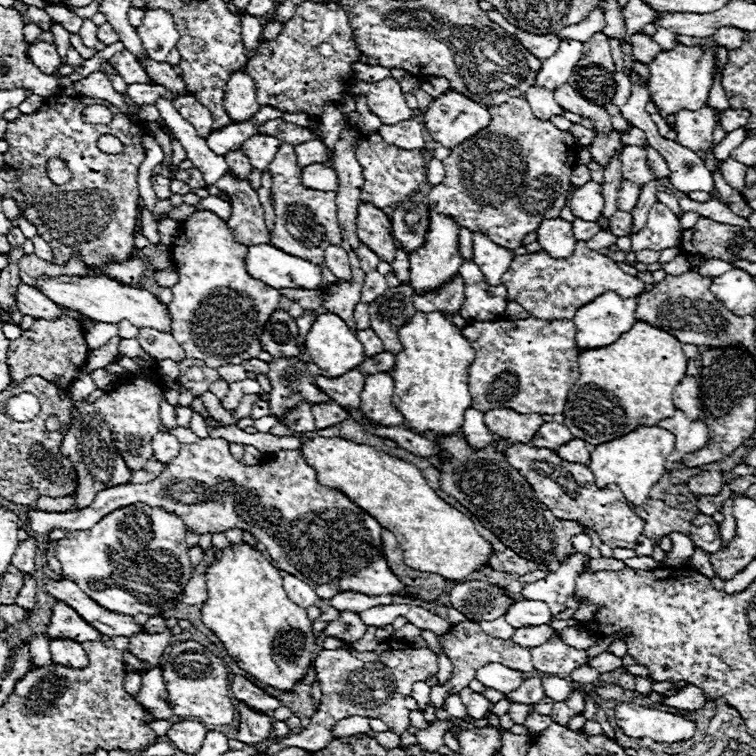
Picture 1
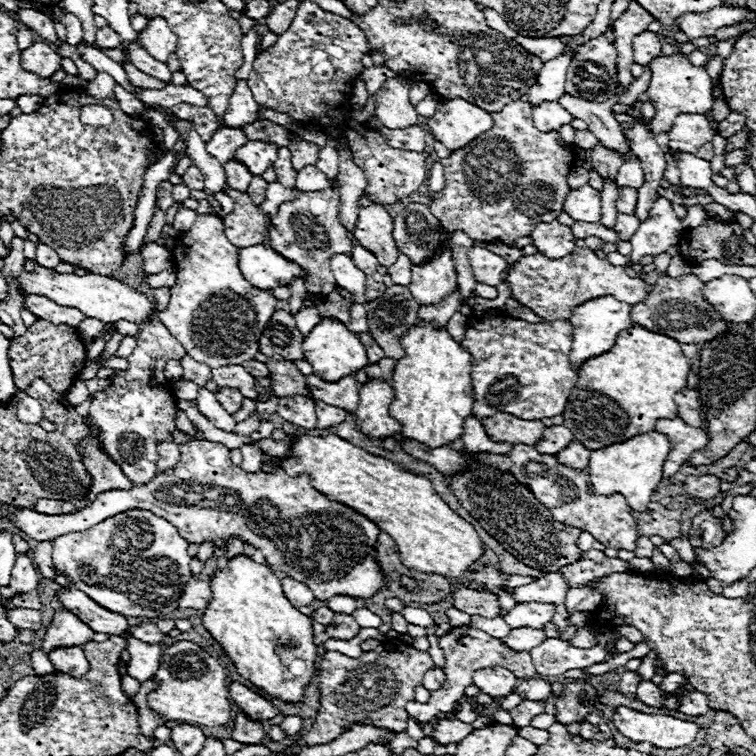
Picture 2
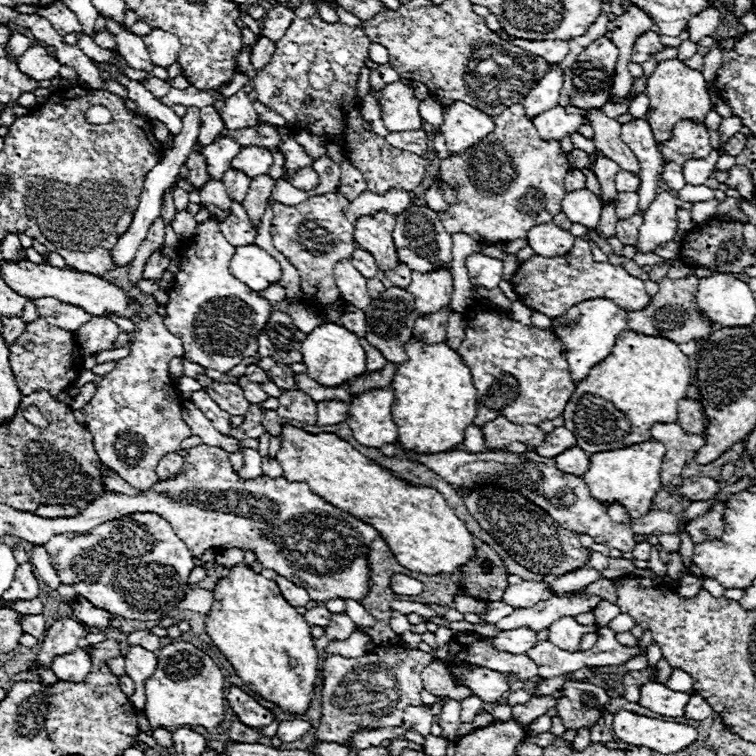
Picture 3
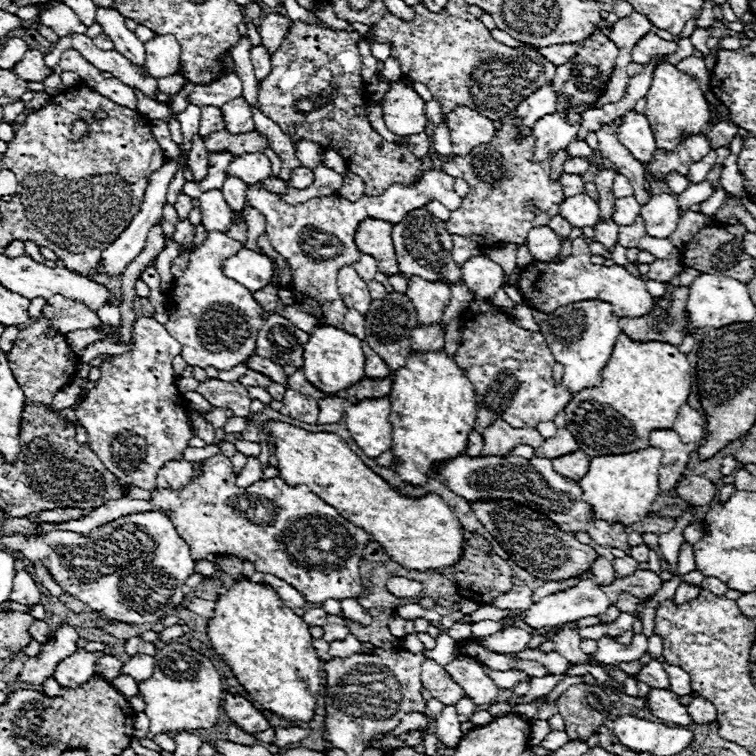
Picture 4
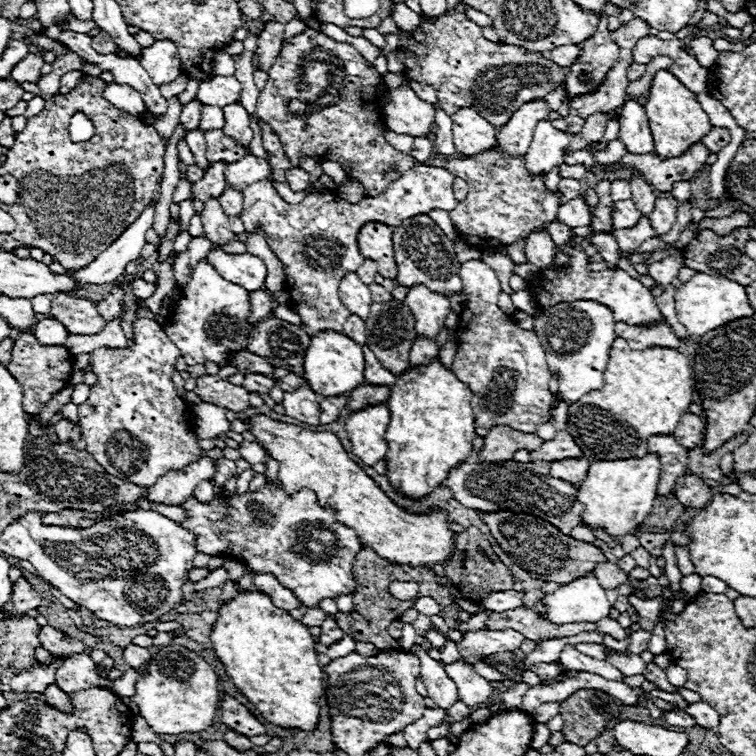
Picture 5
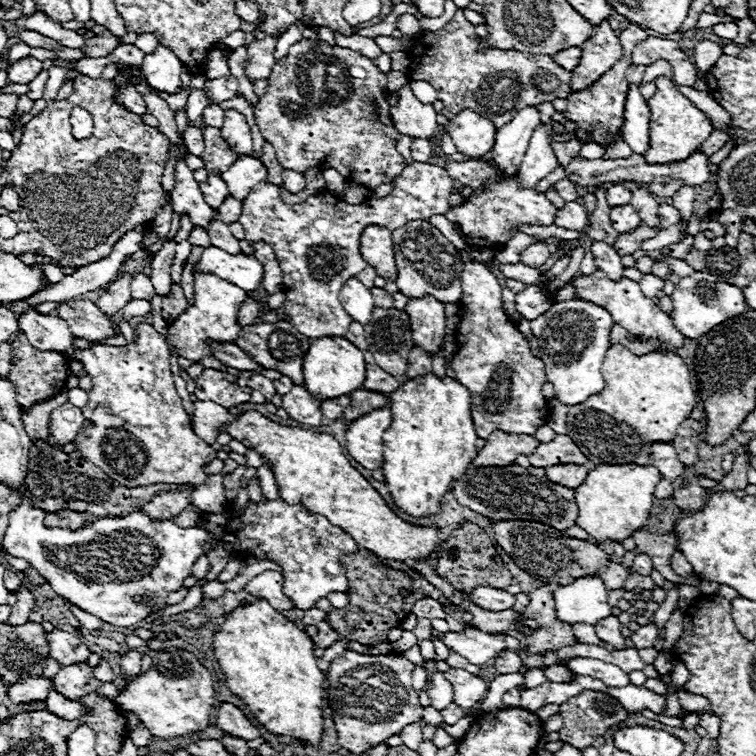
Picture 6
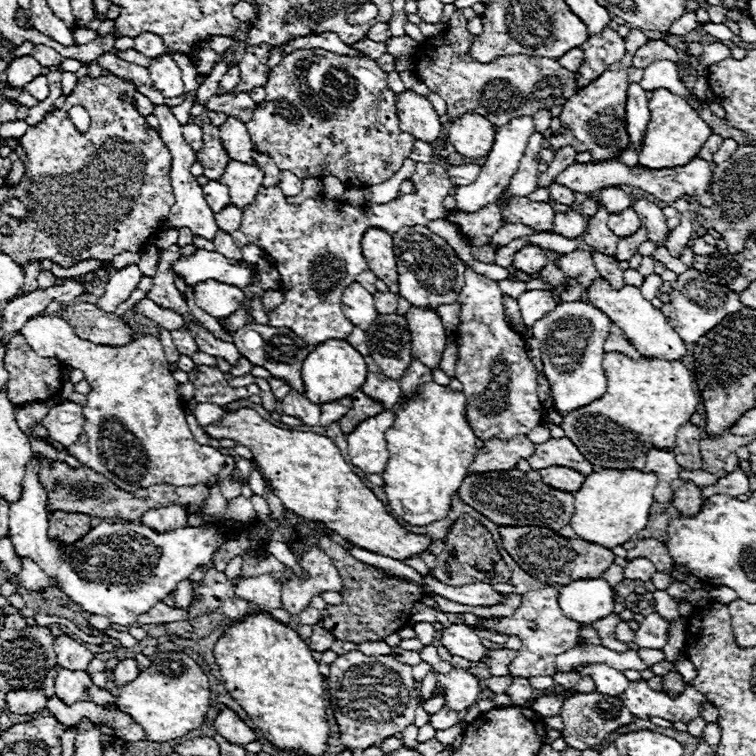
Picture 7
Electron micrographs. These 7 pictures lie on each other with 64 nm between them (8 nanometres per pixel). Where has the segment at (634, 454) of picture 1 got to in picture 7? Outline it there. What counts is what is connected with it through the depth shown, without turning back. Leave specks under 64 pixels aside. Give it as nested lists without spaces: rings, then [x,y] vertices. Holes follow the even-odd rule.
[[[600,470],[590,474],[582,488],[574,492],[574,516],[570,520],[570,528],[576,532],[576,536],[584,542],[598,544],[604,548],[622,546],[624,542],[632,540],[640,530],[648,524],[648,512],[654,502],[652,492],[658,484],[658,478],[654,474],[644,474],[638,470],[626,470],[626,472],[614,472],[614,470]]]

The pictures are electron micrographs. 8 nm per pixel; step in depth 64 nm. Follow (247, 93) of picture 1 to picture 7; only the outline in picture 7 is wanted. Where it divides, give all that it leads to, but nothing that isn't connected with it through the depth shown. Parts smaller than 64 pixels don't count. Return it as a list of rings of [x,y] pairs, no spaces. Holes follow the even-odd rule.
[[[228,118],[220,126],[220,140],[226,152],[230,154],[230,160],[238,160],[246,164],[252,162],[252,144],[250,144],[250,136],[244,122],[236,118]]]

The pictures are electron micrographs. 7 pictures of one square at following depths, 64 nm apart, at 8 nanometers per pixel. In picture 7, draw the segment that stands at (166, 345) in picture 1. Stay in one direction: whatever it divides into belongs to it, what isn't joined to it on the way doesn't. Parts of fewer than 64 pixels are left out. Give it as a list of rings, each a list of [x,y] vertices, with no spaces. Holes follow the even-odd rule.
[[[34,316],[22,328],[26,342],[44,358],[56,358],[64,366],[82,370],[90,384],[84,408],[84,432],[78,444],[68,448],[80,466],[106,476],[124,492],[136,492],[154,484],[194,486],[218,474],[226,458],[212,446],[200,446],[184,416],[176,394],[178,382],[168,370],[168,360],[158,338],[142,334],[130,348],[96,346],[78,338],[68,322],[58,316]]]

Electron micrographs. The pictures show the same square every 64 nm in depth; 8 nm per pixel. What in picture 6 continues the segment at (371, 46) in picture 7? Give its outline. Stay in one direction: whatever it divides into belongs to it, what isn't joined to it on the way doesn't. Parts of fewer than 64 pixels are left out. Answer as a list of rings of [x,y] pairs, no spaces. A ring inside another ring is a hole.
[[[336,32],[336,40],[338,40],[338,46],[356,50],[358,54],[368,56],[368,58],[378,58],[378,56],[382,54],[382,50],[378,48],[378,44],[376,44],[372,38],[366,38],[366,36],[352,36],[352,38],[346,38],[346,36],[342,36],[342,34]]]

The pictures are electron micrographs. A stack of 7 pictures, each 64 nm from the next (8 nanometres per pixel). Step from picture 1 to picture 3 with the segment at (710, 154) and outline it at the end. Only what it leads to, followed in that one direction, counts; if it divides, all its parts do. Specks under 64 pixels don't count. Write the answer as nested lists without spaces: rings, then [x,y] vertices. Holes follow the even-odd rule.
[[[684,120],[676,124],[672,140],[660,146],[660,152],[662,152],[664,162],[670,160],[682,168],[686,160],[706,158],[712,152],[710,136],[704,124],[694,124],[694,122]]]

